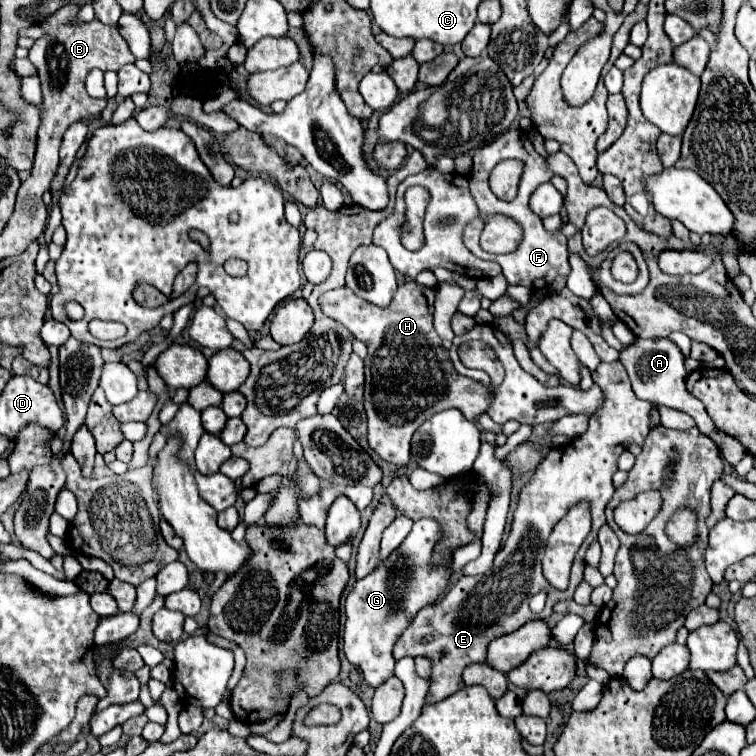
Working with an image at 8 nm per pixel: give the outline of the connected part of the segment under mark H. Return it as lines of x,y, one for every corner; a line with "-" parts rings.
415,280
405,282
397,288
391,304
387,308
373,306
353,292
349,288
335,288
325,292
319,298
321,310
337,320
341,326
351,330
351,334
361,340
369,354
365,358
365,410
367,410
367,420
369,420
369,446
387,462
393,462
397,466
405,466
411,456
411,436
413,432
433,414
447,410
447,408
457,408
465,414
467,420
475,422
489,404
493,404
493,388
497,386
485,386
481,382
475,382
471,378
459,376
453,368
453,362
449,360
447,350
441,346
441,340
433,328
433,298
435,298
435,288
427,288
417,284

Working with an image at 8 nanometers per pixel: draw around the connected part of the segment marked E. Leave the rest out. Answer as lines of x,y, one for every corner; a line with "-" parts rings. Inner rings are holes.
619,360
609,364
601,362
593,372
593,382
599,384
605,392
603,408
589,418
589,430
583,436
575,438
573,444
567,444
565,448
553,448
535,470
531,482
521,490
519,506
513,516
513,532
495,554
493,568
483,576
463,576
449,590
449,594
445,594
443,600
429,604
421,612
417,612
417,616
409,622
405,632
395,642
393,657
396,661
404,656
417,654
431,660
431,688
427,692
425,704
441,702
461,690
465,686
461,678
463,668
475,662
485,662
487,646
493,638
515,632
523,624
537,618
537,614
533,616
533,612
529,610
529,596
533,596
541,588
547,588
547,606
539,614
539,620
545,620
551,616
553,604
573,598
575,588
579,586
579,582
583,582
583,556
589,544
597,540
599,528
605,524
603,510
615,490
611,478
617,472
617,456
631,444
631,440
645,442
645,436
651,430
649,424
653,412
653,406
647,400
637,400
629,384
629,376
-
579,500
587,500
591,504
593,528
573,562
567,590
557,592
557,588
553,588
543,578
541,556
553,524
557,524
565,516
567,508
571,508

